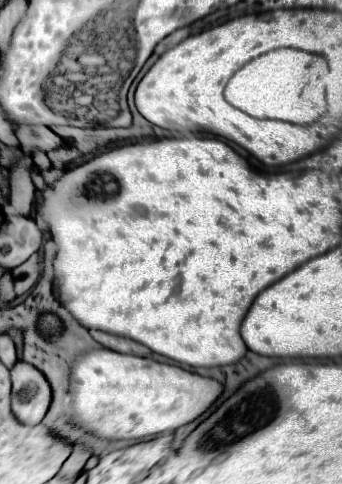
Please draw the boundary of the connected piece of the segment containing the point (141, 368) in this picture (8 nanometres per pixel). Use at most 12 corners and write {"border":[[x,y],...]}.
{"border":[[92,350],[72,364],[72,420],[112,440],[174,432],[224,386]]}

